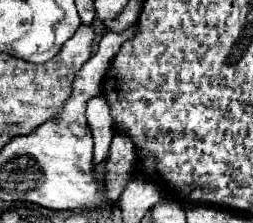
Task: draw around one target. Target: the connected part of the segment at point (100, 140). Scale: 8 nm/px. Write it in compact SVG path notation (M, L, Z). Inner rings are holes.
M103 96L91 98L87 102L87 122L93 130L93 140L95 140L95 166L107 156L109 144L113 138L113 118L111 118L111 108L107 102L103 102Z

